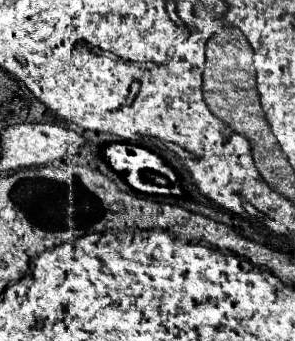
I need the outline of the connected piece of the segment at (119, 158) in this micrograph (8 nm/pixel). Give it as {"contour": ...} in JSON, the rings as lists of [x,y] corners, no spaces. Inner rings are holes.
{"contour":[[[111,142],[99,152],[99,156],[109,164],[113,172],[117,172],[133,190],[143,194],[163,194],[163,196],[183,196],[183,188],[175,170],[163,162],[151,150],[129,144],[129,142]],[[143,170],[153,170],[167,178],[167,184],[151,184],[143,178]]]}

